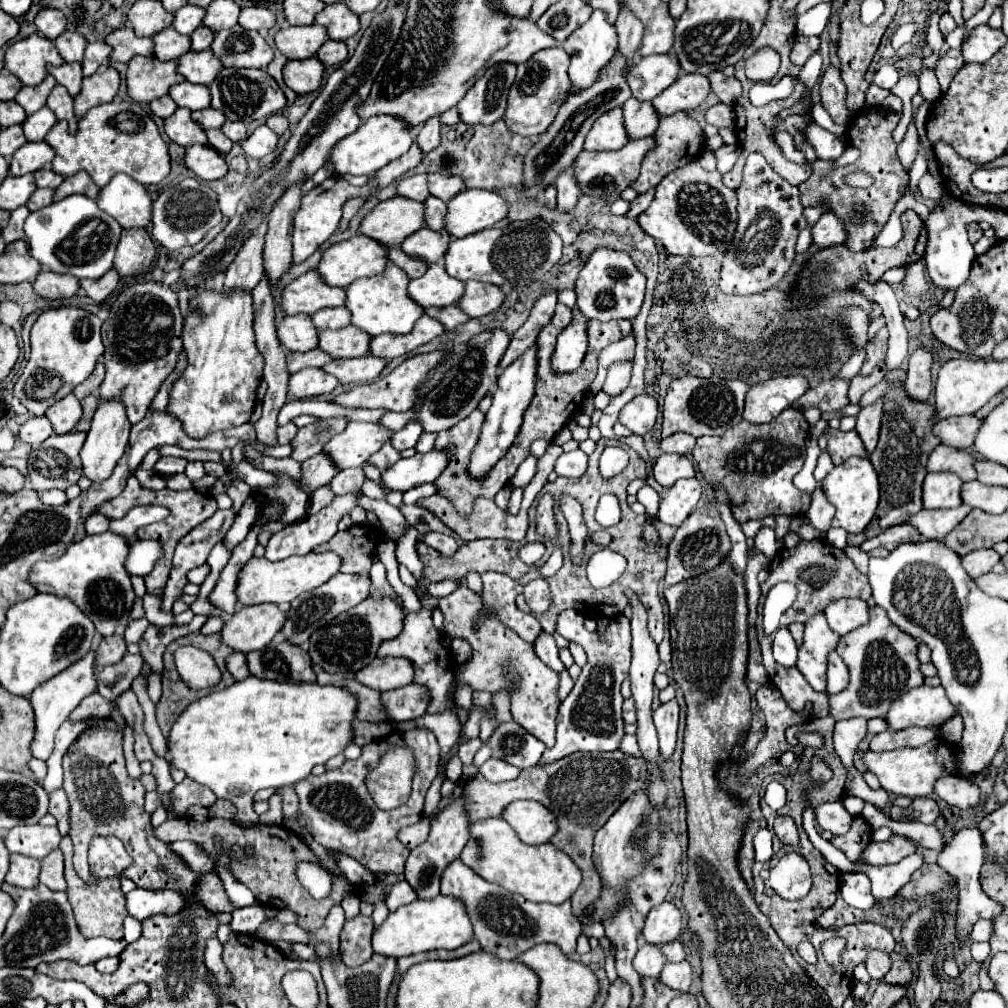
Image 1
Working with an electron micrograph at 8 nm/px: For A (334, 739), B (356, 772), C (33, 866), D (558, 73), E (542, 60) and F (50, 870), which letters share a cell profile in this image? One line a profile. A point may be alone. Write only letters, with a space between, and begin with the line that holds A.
A
B
C
D E
F

